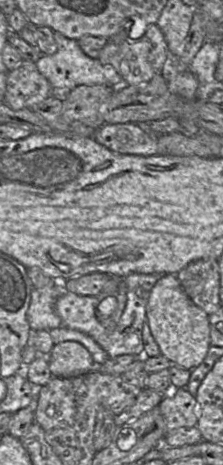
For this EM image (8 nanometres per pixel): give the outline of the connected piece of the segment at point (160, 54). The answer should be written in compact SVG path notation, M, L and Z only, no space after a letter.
M130 19L130 27L129 28L123 28L123 30L121 32L119 32L118 34L114 35L112 38L109 38L109 39L106 39L106 43L103 47L103 49L101 50L100 54L99 54L99 57L98 57L98 61L102 64L102 65L105 65L105 66L112 66L116 72L123 78L123 80L125 81L125 83L128 85L128 86L134 86L134 85L140 85L140 84L143 84L143 83L147 83L149 82L150 80L152 80L156 75L161 75L163 74L163 72L165 72L167 70L167 66L169 65L169 62L170 60L172 59L170 53L169 53L169 50L168 50L168 46L167 46L167 43L166 43L166 40L164 38L164 35L161 31L161 29L159 28L158 24L150 24L148 25L147 27L147 31L146 33L143 35L142 38L140 39L132 39L129 37L129 31L130 31L130 28L133 26L134 22L132 19Z

